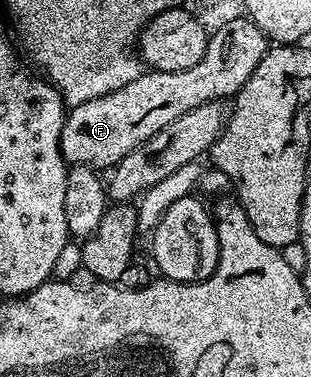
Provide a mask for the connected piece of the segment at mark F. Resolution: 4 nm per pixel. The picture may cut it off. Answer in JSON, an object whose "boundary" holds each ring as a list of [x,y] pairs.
{"boundary":[[[252,19],[225,20],[216,31],[208,34],[205,57],[201,57],[201,61],[190,69],[147,69],[137,77],[137,81],[129,81],[129,85],[113,89],[113,93],[105,93],[93,101],[70,108],[61,129],[63,160],[77,167],[115,167],[126,155],[133,153],[137,145],[149,141],[153,133],[161,133],[169,121],[177,121],[181,113],[189,113],[189,109],[197,109],[197,105],[205,105],[209,101],[227,101],[234,97],[241,85],[253,77],[253,69],[261,65],[261,57],[267,50],[269,40]]]}

